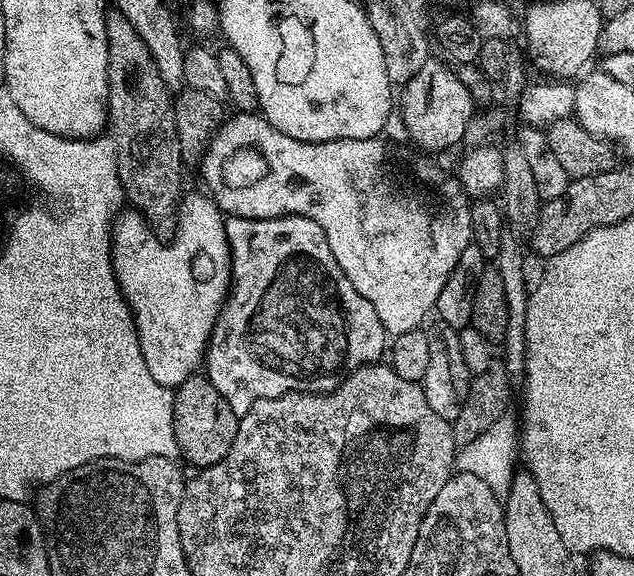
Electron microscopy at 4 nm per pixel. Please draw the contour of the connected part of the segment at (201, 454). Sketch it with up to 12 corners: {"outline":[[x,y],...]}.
{"outline":[[207,375],[174,389],[174,438],[193,469],[230,454],[240,422]]}

